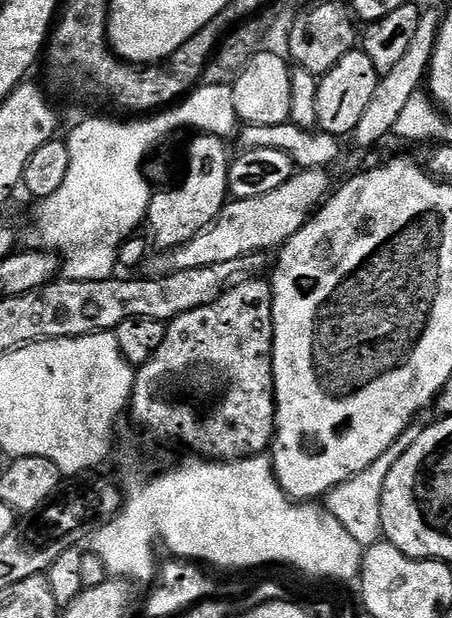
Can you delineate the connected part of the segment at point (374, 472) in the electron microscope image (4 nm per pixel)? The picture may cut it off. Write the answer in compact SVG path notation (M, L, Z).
M424 409L408 425L407 430L403 431L386 450L382 457L372 462L366 470L351 476L346 482L342 482L338 487L334 487L324 497L324 506L328 512L338 518L338 522L346 528L356 542L362 548L374 545L381 541L381 510L382 510L382 492L385 488L386 477L390 470L394 468L398 459L402 458L406 451L410 450L418 442L419 435L423 434L436 421L435 413L431 409Z

